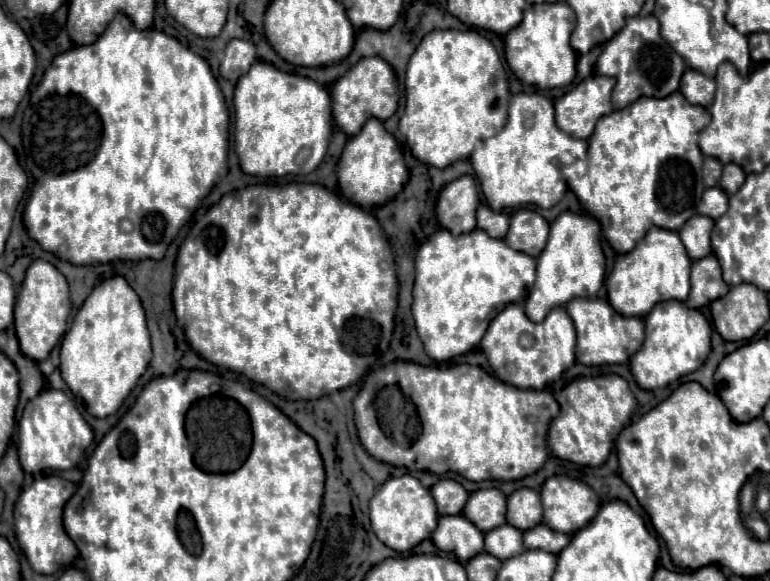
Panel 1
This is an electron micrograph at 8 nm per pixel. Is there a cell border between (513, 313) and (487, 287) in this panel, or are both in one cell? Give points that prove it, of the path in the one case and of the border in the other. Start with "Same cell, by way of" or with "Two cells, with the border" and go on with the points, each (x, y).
Two cells, with the border (478, 348), (491, 321), (497, 316), (497, 313), (500, 313), (505, 308), (505, 305), (511, 303), (523, 304)

